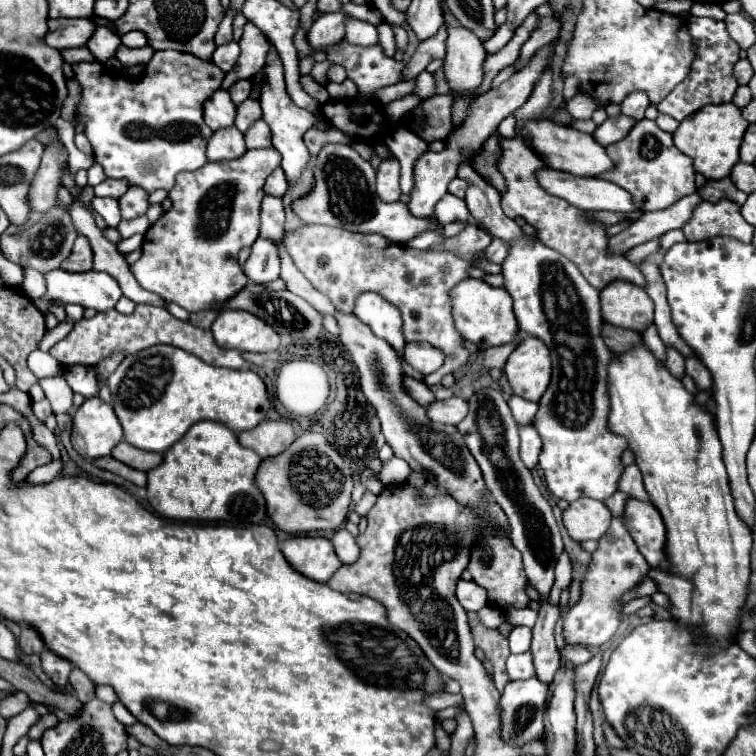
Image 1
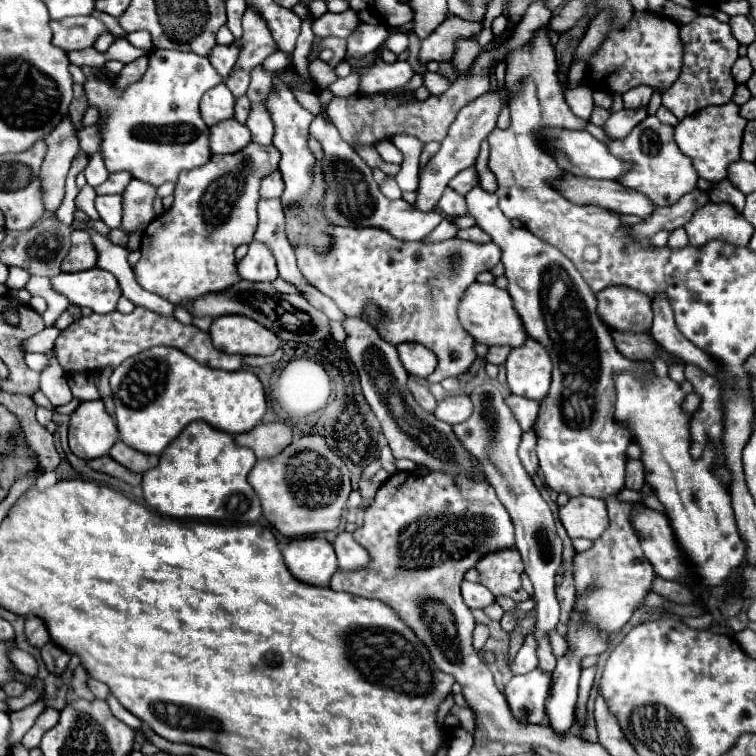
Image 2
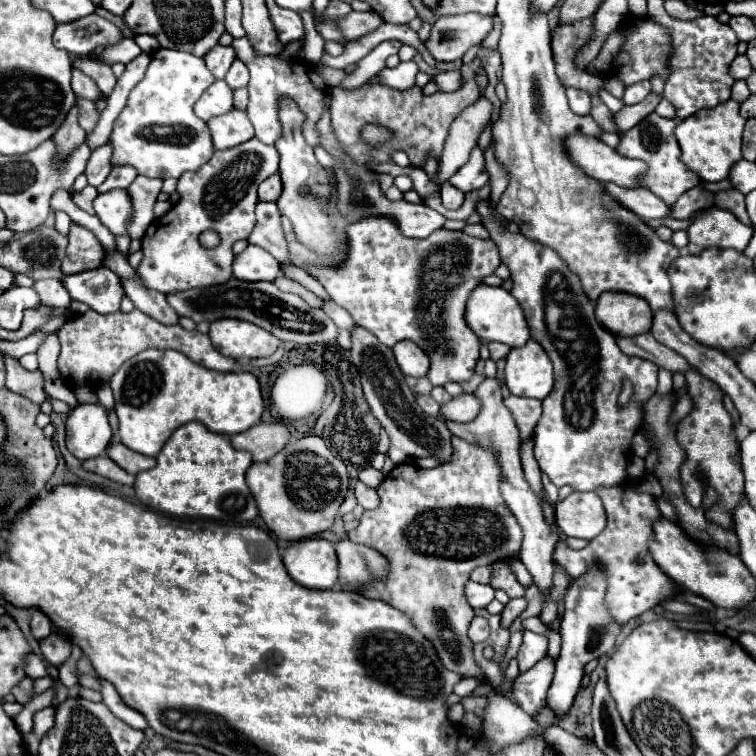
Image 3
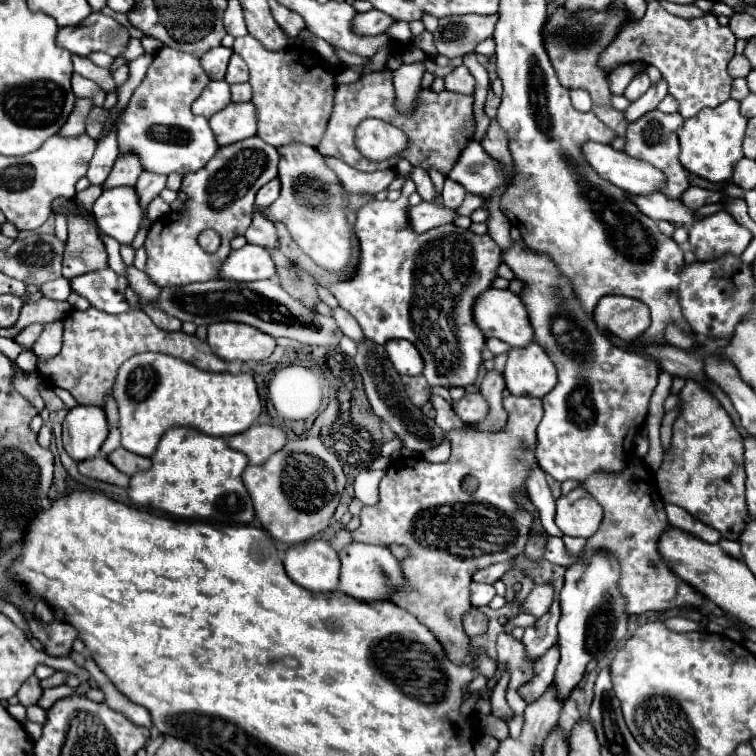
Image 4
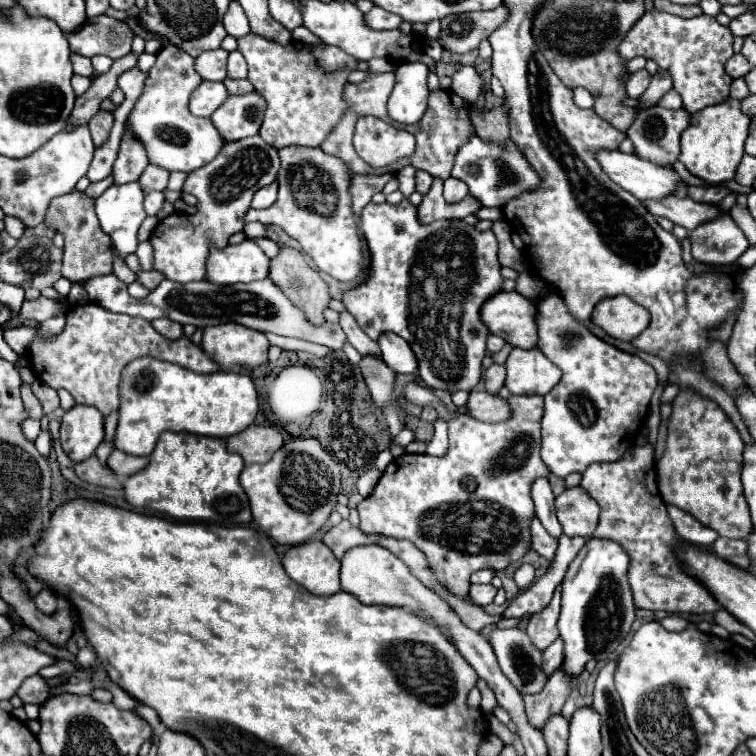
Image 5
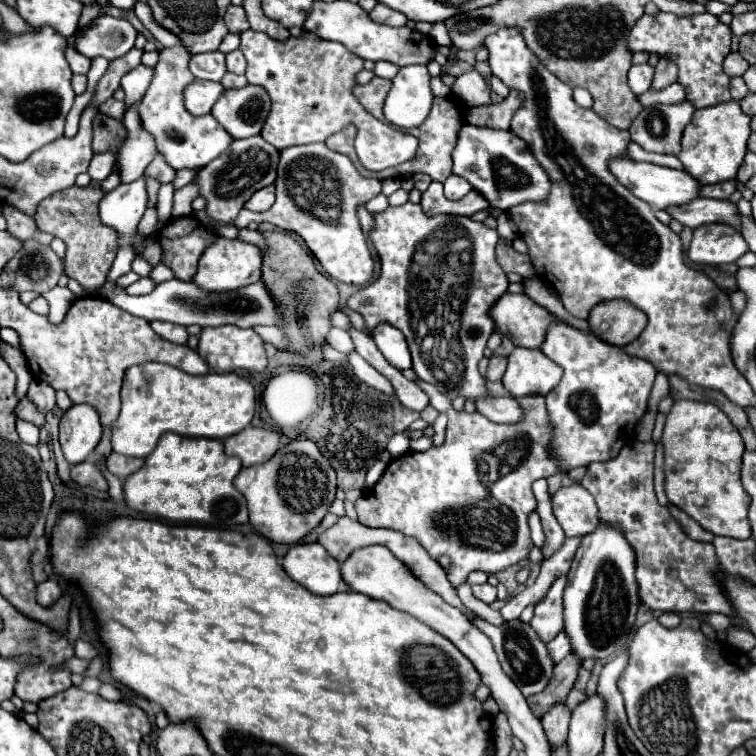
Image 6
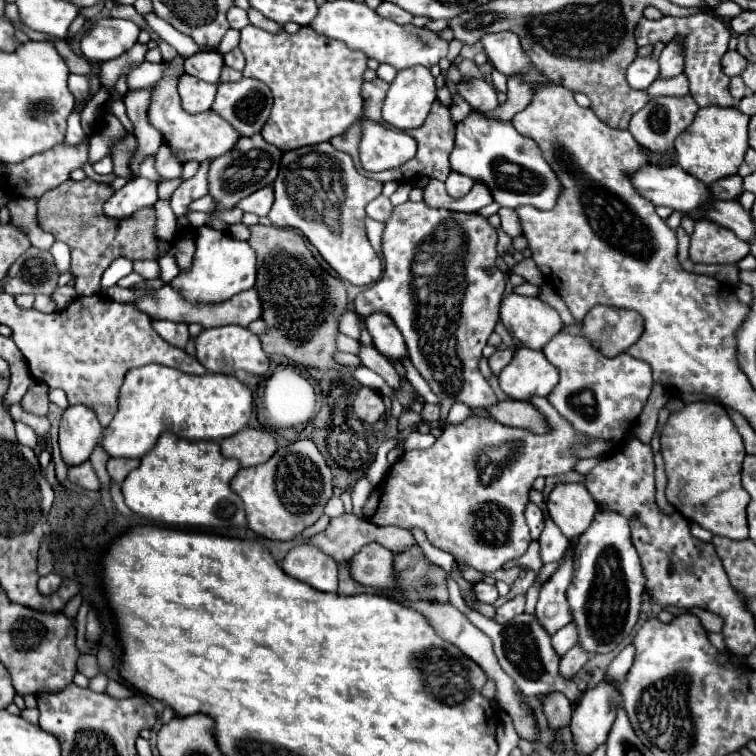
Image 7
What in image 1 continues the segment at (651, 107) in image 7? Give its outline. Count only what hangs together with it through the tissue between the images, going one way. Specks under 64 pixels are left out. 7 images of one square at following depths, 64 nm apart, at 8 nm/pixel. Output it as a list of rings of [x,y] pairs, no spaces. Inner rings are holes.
[[[644,118],[636,122],[634,128],[628,132],[628,136],[622,138],[620,142],[610,144],[606,152],[614,160],[614,170],[606,172],[602,178],[612,180],[624,190],[628,190],[644,212],[668,208],[682,196],[688,196],[696,190],[694,186],[696,172],[692,168],[692,158],[684,156],[674,146],[672,134],[660,130],[654,120]]]

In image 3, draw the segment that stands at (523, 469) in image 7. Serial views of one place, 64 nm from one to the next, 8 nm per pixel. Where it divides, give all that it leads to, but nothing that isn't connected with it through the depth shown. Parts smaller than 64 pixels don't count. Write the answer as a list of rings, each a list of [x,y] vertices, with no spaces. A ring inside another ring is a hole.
[[[516,396],[516,400],[506,400],[506,406],[510,408],[516,426],[520,430],[520,442],[524,440],[532,440],[534,428],[542,416],[542,402],[534,400],[534,398],[520,398]],[[452,436],[452,446],[452,460],[438,468],[420,468],[406,462],[394,466],[378,486],[380,506],[376,510],[364,510],[360,526],[350,530],[348,538],[380,550],[392,564],[388,580],[370,584],[362,590],[364,596],[384,600],[408,614],[416,628],[434,644],[442,664],[448,670],[454,670],[462,676],[478,676],[484,682],[484,676],[474,664],[472,642],[466,634],[474,610],[464,596],[464,586],[474,568],[490,566],[496,560],[516,556],[520,552],[522,532],[520,524],[516,524],[516,516],[508,512],[508,504],[504,504],[504,498],[500,496],[500,458],[496,456],[496,450],[478,448],[476,444],[468,444],[468,440],[460,440],[458,436]]]

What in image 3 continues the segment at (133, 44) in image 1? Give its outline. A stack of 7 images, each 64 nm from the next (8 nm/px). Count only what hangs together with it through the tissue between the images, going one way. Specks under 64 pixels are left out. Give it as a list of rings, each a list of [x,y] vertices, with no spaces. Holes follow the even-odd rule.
[[[138,34],[134,40],[136,40],[138,46],[142,48],[142,52],[146,52],[146,54],[154,54],[154,52],[160,48],[158,40],[156,40],[154,36],[150,36],[150,34]]]

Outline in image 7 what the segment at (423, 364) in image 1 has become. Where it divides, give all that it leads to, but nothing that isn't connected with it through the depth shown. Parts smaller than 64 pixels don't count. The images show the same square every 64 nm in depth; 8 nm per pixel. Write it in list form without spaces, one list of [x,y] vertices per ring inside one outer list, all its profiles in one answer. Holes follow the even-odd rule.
[[[376,312],[376,316],[366,316],[364,324],[366,324],[378,352],[382,352],[384,356],[396,358],[396,360],[400,360],[406,354],[404,338],[402,338],[400,330],[396,328],[396,324],[392,324],[390,316],[384,316],[384,312]]]

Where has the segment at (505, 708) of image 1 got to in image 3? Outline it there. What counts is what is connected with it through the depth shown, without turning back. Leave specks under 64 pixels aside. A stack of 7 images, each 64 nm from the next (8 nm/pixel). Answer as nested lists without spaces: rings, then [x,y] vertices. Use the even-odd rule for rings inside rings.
[[[548,654],[544,656],[544,660],[540,660],[528,672],[520,674],[514,680],[512,694],[526,714],[532,716],[536,710],[540,710],[546,704],[546,692],[554,678],[554,664],[556,658]]]

